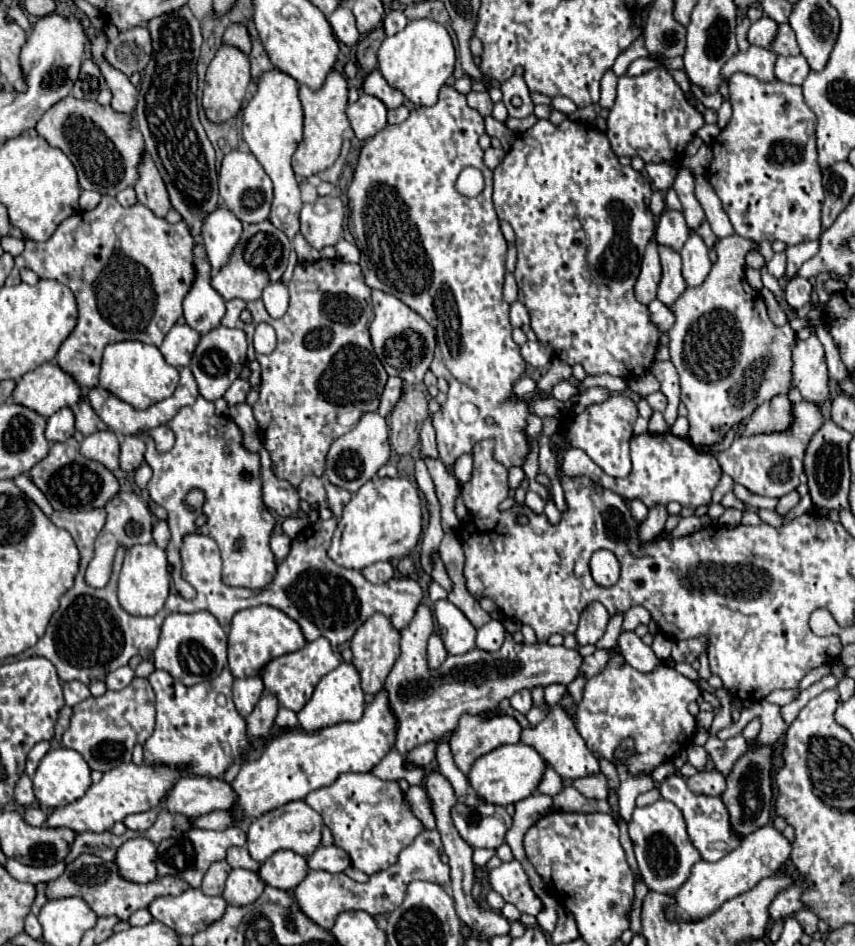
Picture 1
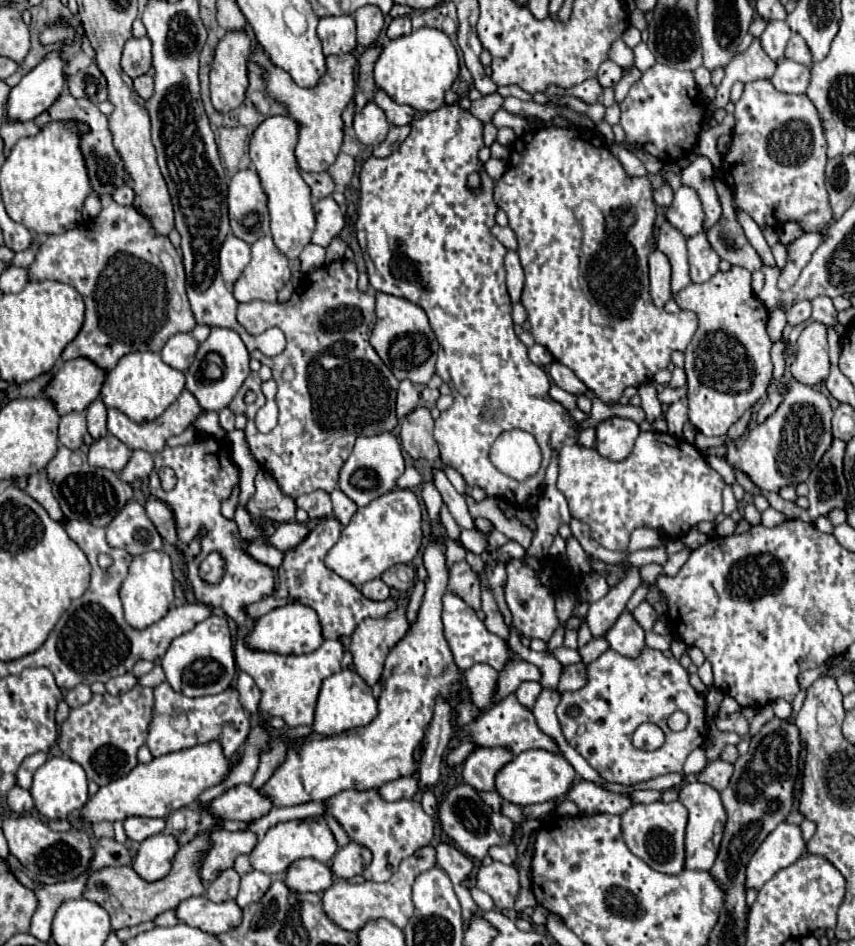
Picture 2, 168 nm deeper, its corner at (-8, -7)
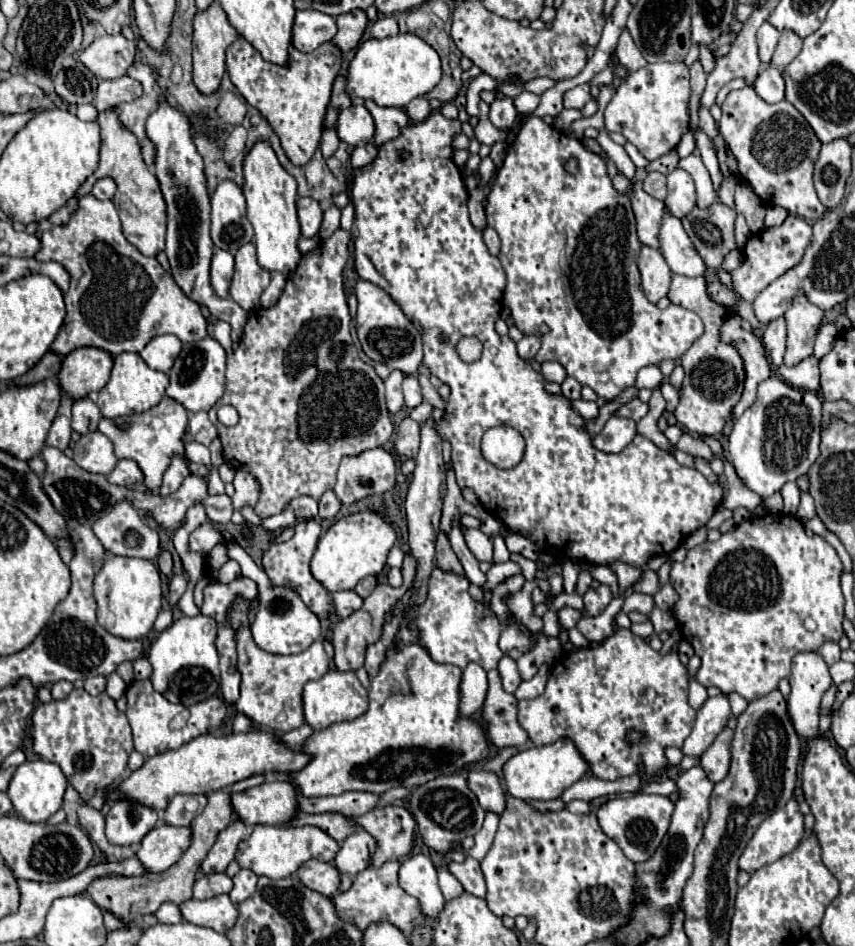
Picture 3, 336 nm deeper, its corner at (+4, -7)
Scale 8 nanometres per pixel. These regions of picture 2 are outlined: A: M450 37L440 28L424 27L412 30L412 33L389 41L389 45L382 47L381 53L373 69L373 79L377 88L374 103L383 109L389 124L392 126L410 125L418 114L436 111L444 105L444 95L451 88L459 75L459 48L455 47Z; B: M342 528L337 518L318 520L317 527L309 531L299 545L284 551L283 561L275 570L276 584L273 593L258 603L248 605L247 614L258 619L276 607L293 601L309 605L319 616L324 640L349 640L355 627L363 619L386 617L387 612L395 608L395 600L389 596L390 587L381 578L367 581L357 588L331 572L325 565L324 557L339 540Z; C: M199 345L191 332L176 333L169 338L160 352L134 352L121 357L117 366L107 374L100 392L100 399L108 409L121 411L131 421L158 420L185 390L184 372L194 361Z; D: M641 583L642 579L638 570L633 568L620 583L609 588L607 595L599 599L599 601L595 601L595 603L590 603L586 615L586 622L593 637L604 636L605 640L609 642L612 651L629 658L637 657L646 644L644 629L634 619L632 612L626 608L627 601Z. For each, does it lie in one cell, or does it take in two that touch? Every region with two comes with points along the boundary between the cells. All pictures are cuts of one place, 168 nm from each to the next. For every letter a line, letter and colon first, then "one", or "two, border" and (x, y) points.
A: two, border (377, 89), (380, 88), (397, 103), (411, 106), (418, 113)
B: two, border (359, 588), (358, 590), (366, 598), (372, 600), (384, 600), (389, 597)
C: two, border (160, 352), (159, 356), (167, 364), (183, 372)
D: two, border (626, 608), (618, 615), (604, 635)

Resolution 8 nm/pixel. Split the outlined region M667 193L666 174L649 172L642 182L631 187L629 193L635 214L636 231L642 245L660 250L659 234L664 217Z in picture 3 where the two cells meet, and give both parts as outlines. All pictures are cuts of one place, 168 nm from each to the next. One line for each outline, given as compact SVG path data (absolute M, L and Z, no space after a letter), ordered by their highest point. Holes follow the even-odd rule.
M649 172L642 181L642 187L649 196L664 201L667 193L666 174Z
M642 182L631 187L629 196L635 214L639 240L641 240L642 245L660 250L659 234L662 228L664 210L666 210L664 201L649 196L644 191Z

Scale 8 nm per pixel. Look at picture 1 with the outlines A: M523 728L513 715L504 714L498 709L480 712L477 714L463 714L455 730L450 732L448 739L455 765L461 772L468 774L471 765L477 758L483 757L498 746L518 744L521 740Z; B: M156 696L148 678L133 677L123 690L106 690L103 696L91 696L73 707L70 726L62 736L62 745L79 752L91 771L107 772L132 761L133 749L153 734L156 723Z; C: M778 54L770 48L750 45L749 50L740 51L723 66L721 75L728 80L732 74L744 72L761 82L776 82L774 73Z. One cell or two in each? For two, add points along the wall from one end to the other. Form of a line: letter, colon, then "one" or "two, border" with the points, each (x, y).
A: one
B: one
C: one

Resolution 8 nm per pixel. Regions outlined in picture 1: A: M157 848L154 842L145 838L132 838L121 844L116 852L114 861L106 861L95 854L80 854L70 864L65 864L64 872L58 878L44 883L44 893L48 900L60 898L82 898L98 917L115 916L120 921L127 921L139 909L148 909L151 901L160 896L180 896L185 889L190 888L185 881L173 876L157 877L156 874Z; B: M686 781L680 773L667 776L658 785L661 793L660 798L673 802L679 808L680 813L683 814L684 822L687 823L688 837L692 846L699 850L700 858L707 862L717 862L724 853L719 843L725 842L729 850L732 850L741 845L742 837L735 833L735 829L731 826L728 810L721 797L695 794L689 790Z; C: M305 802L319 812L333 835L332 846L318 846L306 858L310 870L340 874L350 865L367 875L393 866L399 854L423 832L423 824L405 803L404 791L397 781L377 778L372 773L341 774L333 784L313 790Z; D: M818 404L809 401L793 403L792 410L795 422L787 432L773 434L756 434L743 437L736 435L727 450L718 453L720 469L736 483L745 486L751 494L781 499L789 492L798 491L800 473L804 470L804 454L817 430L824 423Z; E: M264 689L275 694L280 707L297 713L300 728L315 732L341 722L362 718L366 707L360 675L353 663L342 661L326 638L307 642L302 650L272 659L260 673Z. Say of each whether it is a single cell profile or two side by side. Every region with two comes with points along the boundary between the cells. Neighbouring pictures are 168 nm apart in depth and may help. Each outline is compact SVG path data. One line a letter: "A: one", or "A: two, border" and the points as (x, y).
A: two, border (114, 860), (118, 873), (130, 881), (147, 883), (157, 878)
B: one
C: two, border (333, 845), (337, 845), (345, 852), (351, 864)
D: one
E: two, border (342, 661), (316, 684), (310, 697), (298, 713)

